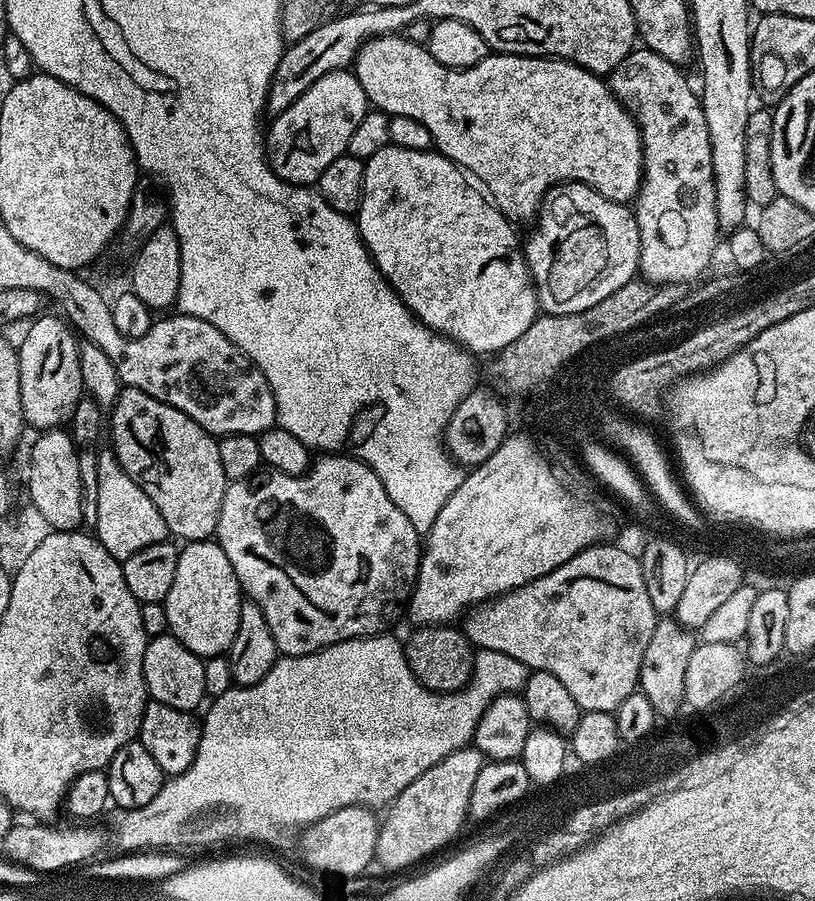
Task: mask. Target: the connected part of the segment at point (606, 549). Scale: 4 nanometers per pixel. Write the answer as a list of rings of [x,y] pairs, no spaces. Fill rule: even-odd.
[[[601,542],[591,548],[583,548],[570,562],[562,562],[550,574],[538,578],[521,588],[515,588],[513,592],[505,592],[502,596],[484,601],[483,604],[476,605],[463,617],[462,631],[466,639],[472,643],[476,650],[494,650],[495,652],[505,652],[510,654],[518,662],[522,662],[533,672],[549,672],[570,690],[570,698],[584,712],[611,712],[615,713],[616,708],[627,696],[637,691],[640,683],[640,667],[642,666],[642,654],[646,654],[646,646],[650,646],[650,634],[654,634],[658,614],[650,602],[650,594],[646,594],[646,582],[642,582],[642,566],[639,559],[633,556],[627,547],[615,548],[609,542]]]

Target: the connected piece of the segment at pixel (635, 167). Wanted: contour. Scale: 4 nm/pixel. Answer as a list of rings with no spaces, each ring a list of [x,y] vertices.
[[[407,35],[376,36],[360,47],[354,61],[354,71],[362,90],[366,94],[369,105],[389,117],[405,116],[414,118],[414,122],[422,122],[426,130],[430,130],[435,151],[450,158],[459,168],[463,168],[469,177],[475,178],[482,185],[483,191],[494,201],[496,209],[513,222],[519,220],[531,221],[540,211],[544,202],[545,192],[549,192],[556,184],[571,182],[574,184],[589,184],[598,194],[610,198],[619,204],[635,201],[640,190],[640,179],[644,173],[644,147],[640,137],[640,127],[632,116],[618,102],[618,98],[608,87],[608,81],[603,76],[596,76],[590,70],[573,64],[570,60],[557,60],[547,56],[509,56],[507,54],[489,54],[482,62],[473,68],[447,68],[438,62],[423,44],[415,44]]]

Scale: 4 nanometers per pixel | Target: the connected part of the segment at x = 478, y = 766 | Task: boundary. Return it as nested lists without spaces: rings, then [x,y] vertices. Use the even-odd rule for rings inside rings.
[[[469,746],[442,758],[426,774],[418,774],[383,813],[375,863],[396,872],[446,847],[463,830],[464,820],[469,819],[470,790],[474,790],[478,770],[482,770],[484,763],[486,757],[475,746]]]

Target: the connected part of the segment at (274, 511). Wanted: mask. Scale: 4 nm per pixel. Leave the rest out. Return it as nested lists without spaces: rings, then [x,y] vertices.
[[[351,454],[317,455],[313,459],[312,467],[302,476],[257,470],[252,476],[231,481],[222,498],[222,510],[218,514],[214,540],[226,554],[226,558],[230,558],[230,566],[234,566],[241,593],[262,610],[266,626],[270,626],[270,634],[274,634],[276,650],[280,656],[305,656],[343,640],[387,633],[391,629],[388,627],[395,622],[399,612],[401,615],[409,596],[412,595],[422,555],[421,533],[416,532],[414,526],[410,526],[410,518],[406,518],[406,514],[402,514],[402,510],[398,510],[398,506],[390,502],[390,494],[386,494],[382,482],[378,482],[378,474],[374,474],[370,466],[366,466]]]

